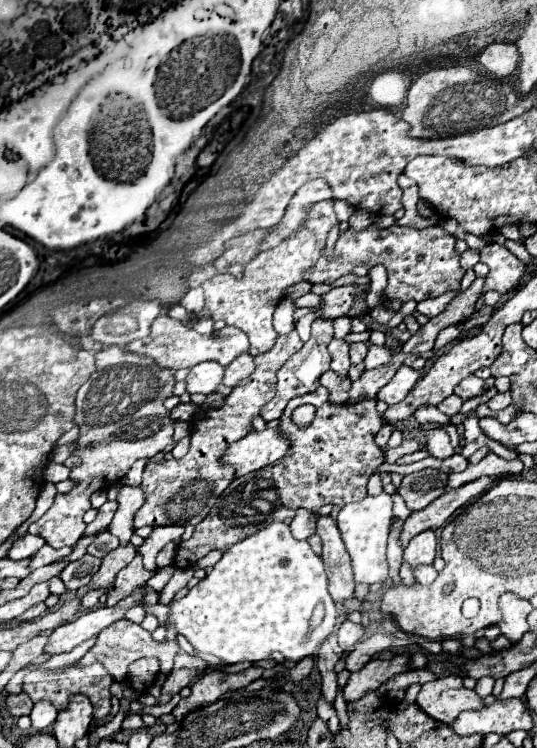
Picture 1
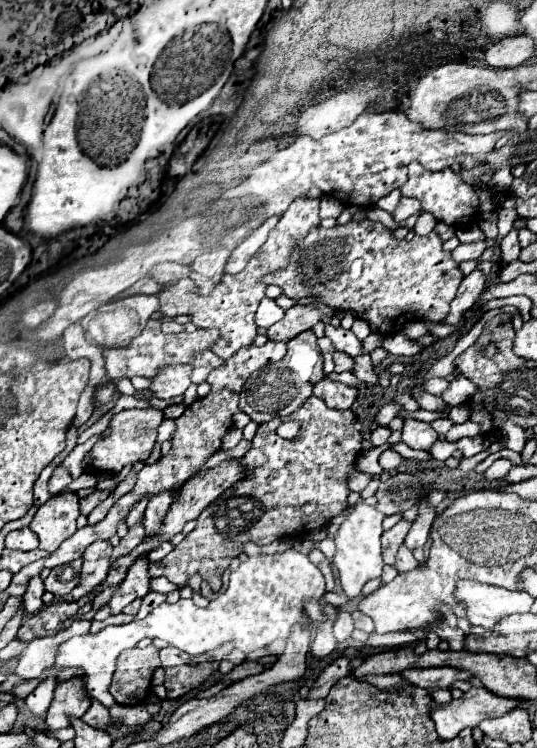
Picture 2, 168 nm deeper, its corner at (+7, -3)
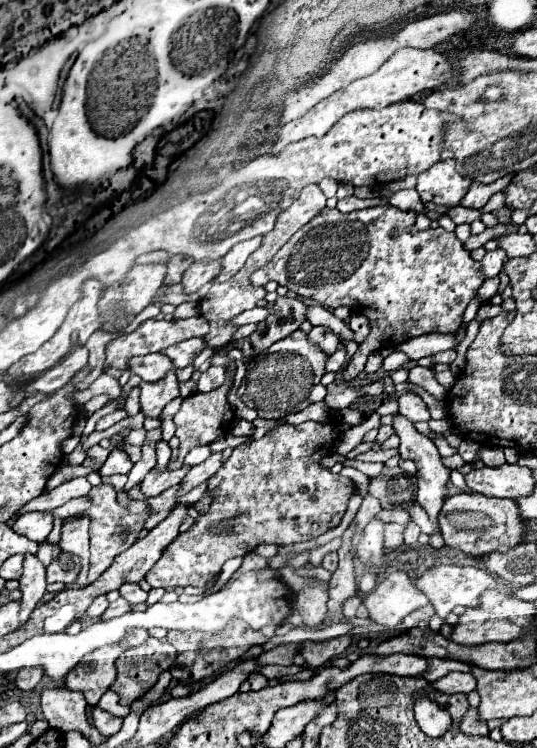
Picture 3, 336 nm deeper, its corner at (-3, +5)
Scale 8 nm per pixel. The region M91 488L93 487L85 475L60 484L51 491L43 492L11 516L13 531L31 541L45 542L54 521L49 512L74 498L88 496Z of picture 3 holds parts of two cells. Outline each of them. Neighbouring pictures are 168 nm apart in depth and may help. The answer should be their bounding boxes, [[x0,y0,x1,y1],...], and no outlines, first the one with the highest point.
[[11,475,92,521],[11,512,54,543]]

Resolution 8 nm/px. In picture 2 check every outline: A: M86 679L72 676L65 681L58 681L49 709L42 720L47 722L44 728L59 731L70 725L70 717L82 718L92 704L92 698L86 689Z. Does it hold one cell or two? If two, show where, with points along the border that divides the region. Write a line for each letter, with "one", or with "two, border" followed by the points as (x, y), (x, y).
A: one

